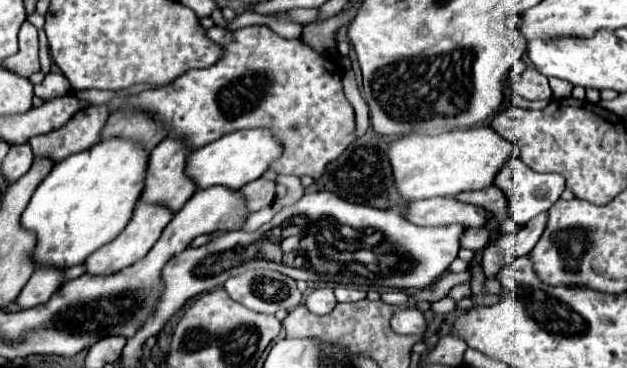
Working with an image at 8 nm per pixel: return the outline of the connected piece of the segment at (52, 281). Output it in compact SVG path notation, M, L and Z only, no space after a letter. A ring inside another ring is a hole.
M36 267L30 281L24 285L20 295L16 297L18 309L30 309L36 305L42 305L50 299L50 295L60 287L62 271L52 267Z

